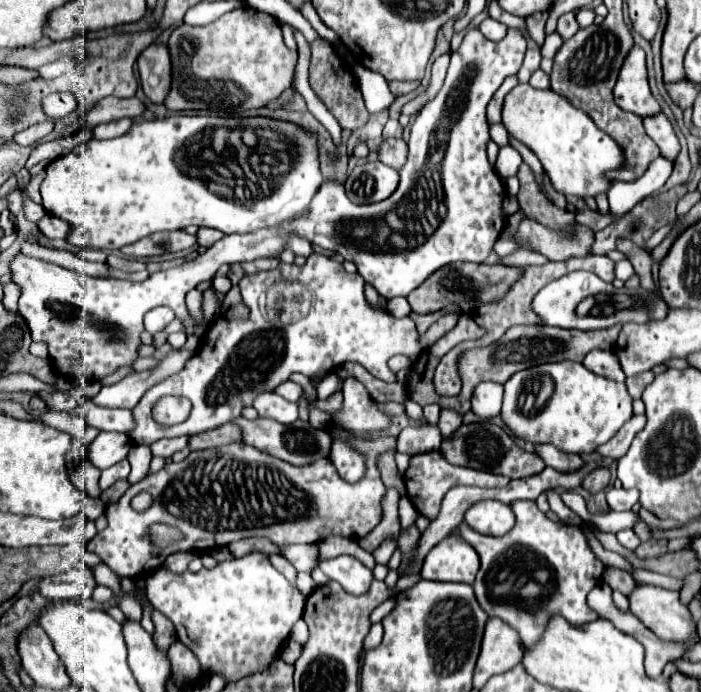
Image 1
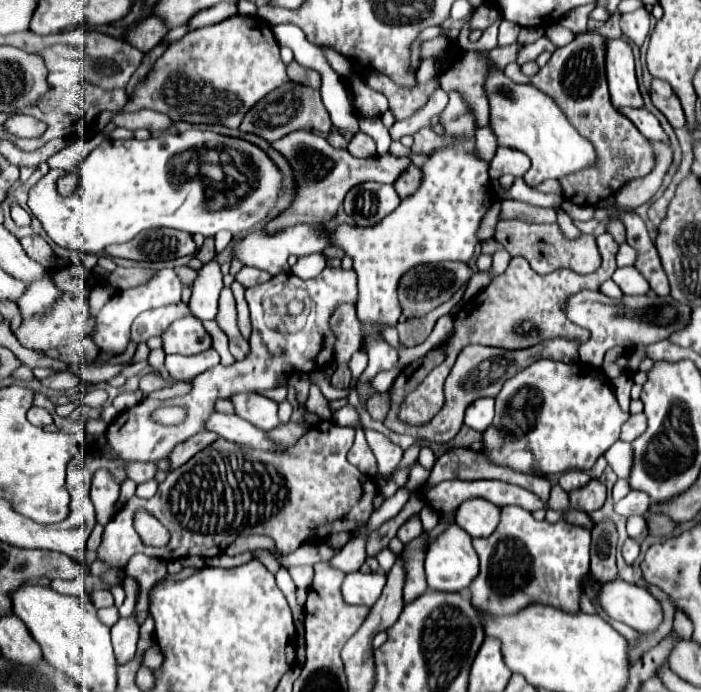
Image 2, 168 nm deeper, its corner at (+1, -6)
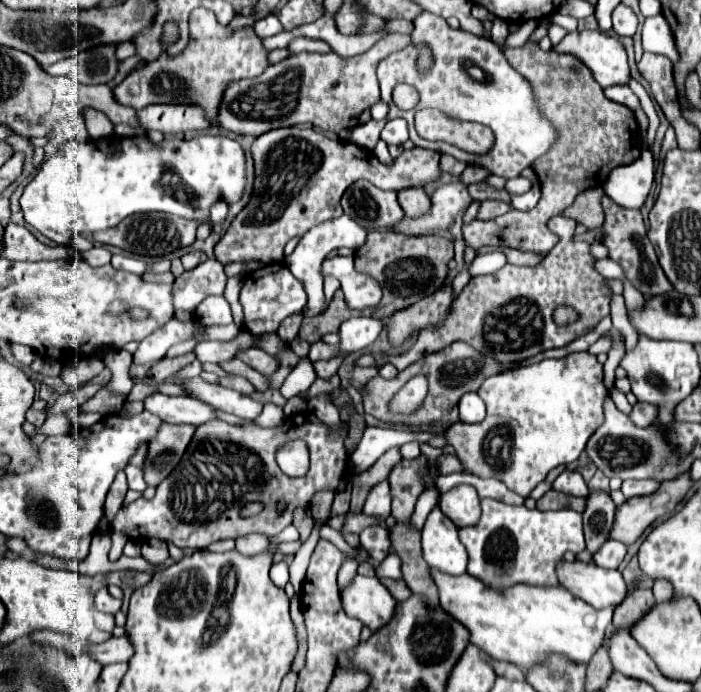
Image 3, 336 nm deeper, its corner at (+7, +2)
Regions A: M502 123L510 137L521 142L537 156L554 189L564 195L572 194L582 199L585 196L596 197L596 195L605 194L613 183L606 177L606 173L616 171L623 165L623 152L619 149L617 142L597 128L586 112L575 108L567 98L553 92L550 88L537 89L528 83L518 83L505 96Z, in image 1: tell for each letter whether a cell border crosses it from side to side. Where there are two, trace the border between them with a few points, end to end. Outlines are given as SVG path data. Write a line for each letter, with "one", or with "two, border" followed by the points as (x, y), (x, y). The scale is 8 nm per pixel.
A: one

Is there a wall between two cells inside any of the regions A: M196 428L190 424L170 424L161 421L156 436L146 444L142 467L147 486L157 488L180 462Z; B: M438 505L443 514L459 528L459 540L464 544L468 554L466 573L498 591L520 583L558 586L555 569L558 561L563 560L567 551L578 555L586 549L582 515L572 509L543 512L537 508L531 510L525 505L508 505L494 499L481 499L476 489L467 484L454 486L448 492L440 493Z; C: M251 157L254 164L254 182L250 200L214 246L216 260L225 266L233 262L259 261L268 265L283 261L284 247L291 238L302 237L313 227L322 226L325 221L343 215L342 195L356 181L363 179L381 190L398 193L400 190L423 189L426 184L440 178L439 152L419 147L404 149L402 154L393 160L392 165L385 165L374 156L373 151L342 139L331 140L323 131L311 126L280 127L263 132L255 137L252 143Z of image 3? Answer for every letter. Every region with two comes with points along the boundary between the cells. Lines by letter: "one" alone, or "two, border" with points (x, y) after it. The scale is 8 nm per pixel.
A: one
B: two, border (481, 499), (479, 502), (480, 514), (477, 521), (472, 525), (465, 525), (459, 529)
C: one

